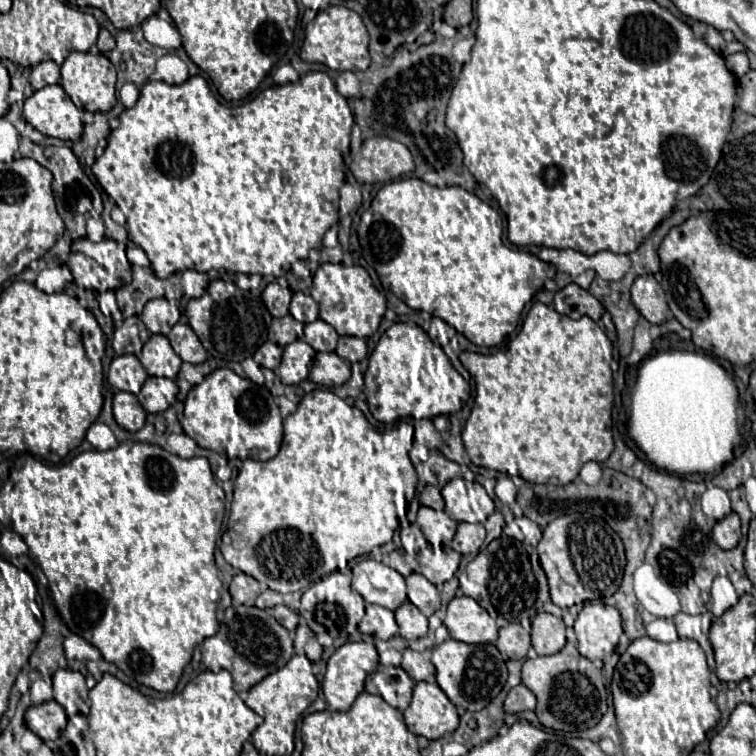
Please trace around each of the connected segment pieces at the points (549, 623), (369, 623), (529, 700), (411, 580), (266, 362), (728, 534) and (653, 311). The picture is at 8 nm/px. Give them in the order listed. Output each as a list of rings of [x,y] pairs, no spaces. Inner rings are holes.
[[[541,612],[533,620],[531,628],[531,646],[539,656],[557,654],[565,646],[565,624],[561,618]]]
[[[367,604],[367,612],[363,616],[363,622],[359,624],[359,630],[363,634],[371,634],[379,640],[389,640],[399,632],[399,626],[395,622],[395,616],[391,610],[375,604]]]
[[[519,684],[509,690],[509,694],[505,698],[505,712],[517,714],[517,712],[525,712],[525,710],[535,710],[535,696],[527,686]]]
[[[421,574],[407,576],[407,596],[425,616],[431,616],[441,606],[441,596],[437,588]]]
[[[265,342],[265,344],[253,354],[253,360],[255,360],[261,368],[277,370],[277,366],[281,364],[281,354],[283,354],[283,350],[281,350],[279,346],[275,346],[273,342]]]
[[[731,512],[727,518],[719,520],[713,528],[713,542],[723,550],[735,548],[739,538],[741,538],[741,524],[739,524],[739,516],[735,512]]]
[[[639,276],[631,286],[631,302],[639,310],[639,314],[651,324],[663,324],[669,312],[665,292],[661,284],[651,276]]]

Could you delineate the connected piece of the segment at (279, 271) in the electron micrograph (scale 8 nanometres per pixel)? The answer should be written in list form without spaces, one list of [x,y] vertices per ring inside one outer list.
[[[311,72],[305,78],[305,86],[301,82],[273,86],[263,90],[251,102],[227,108],[215,100],[209,90],[209,84],[201,76],[191,76],[187,82],[179,86],[169,86],[165,82],[149,80],[145,82],[141,96],[133,108],[127,108],[119,116],[121,124],[111,132],[107,148],[103,156],[93,164],[93,174],[103,190],[115,200],[115,204],[127,216],[127,232],[129,238],[141,246],[151,260],[151,268],[157,278],[167,278],[175,272],[183,272],[193,268],[197,272],[209,270],[227,270],[227,272],[243,272],[243,274],[261,274],[261,276],[285,276],[293,262],[305,260],[311,250],[321,250],[323,234],[338,222],[339,190],[345,183],[345,162],[343,154],[350,152],[350,134],[354,125],[354,116],[347,100],[337,92],[335,82],[325,72]]]

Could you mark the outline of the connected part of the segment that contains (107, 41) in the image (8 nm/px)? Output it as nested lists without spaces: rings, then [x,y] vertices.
[[[101,28],[101,32],[99,32],[97,48],[99,48],[99,52],[107,52],[107,50],[113,50],[115,48],[115,38],[105,28]]]

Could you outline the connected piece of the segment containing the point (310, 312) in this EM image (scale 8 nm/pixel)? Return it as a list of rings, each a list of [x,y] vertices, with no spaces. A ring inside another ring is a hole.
[[[295,292],[289,306],[289,314],[299,322],[309,324],[319,318],[319,306],[307,292]]]

